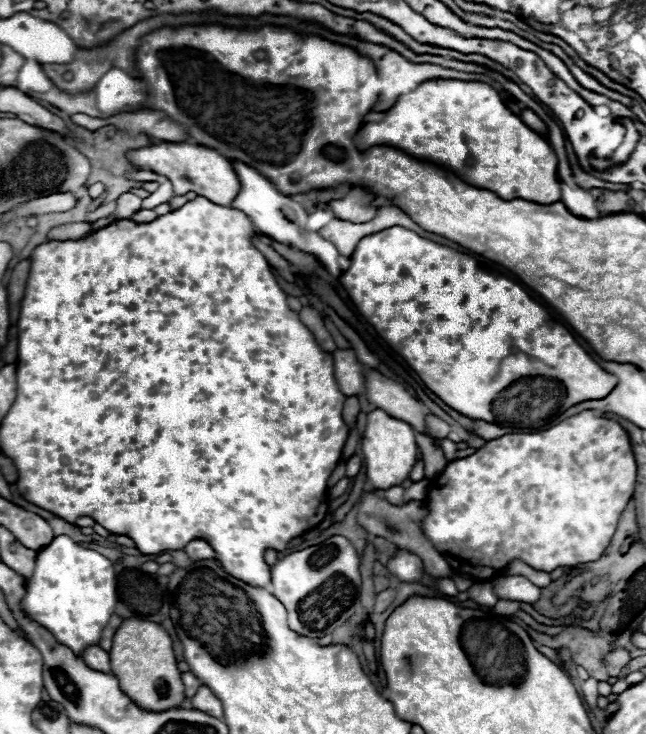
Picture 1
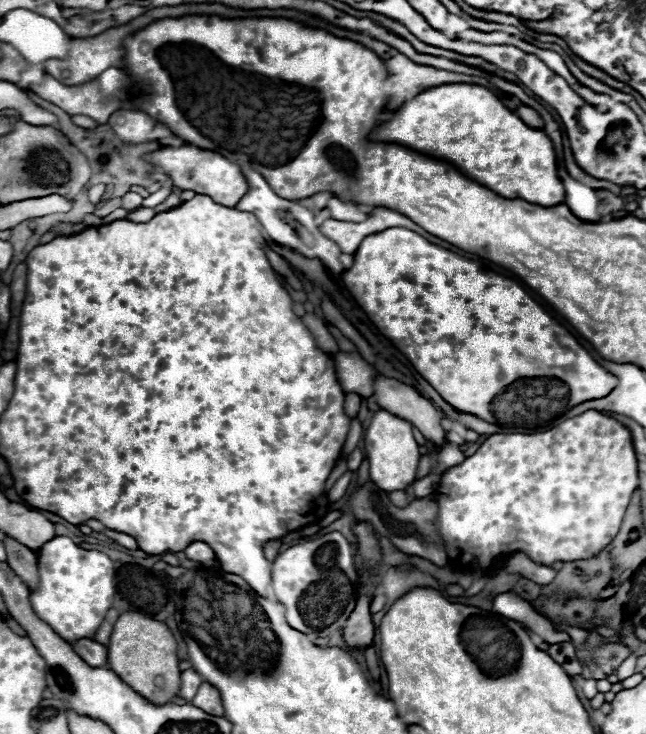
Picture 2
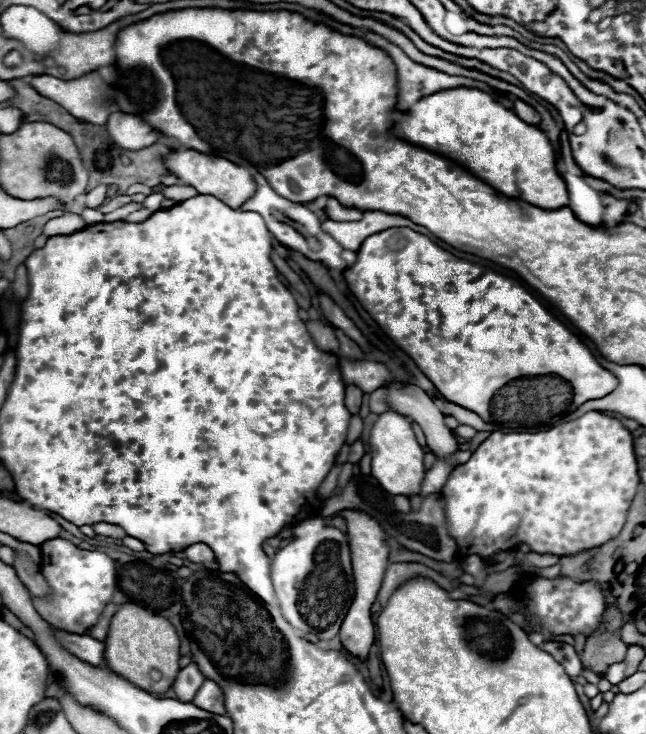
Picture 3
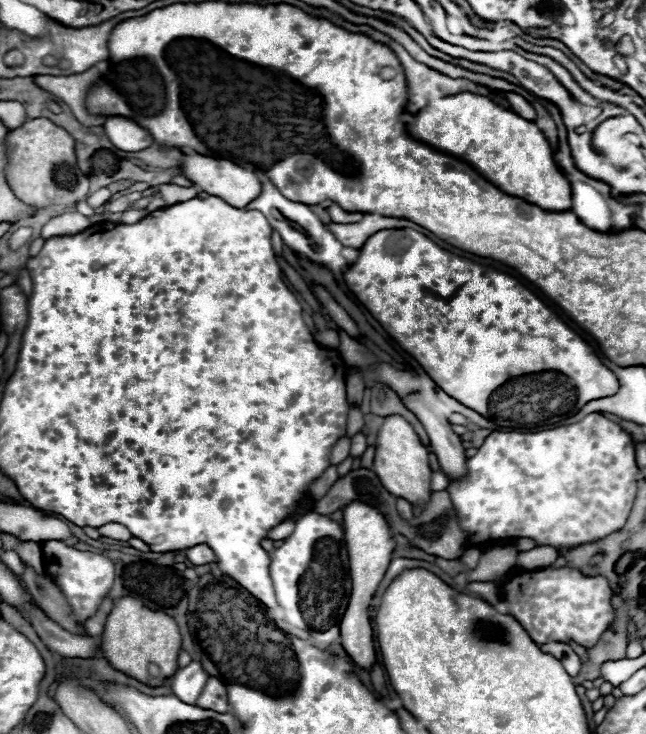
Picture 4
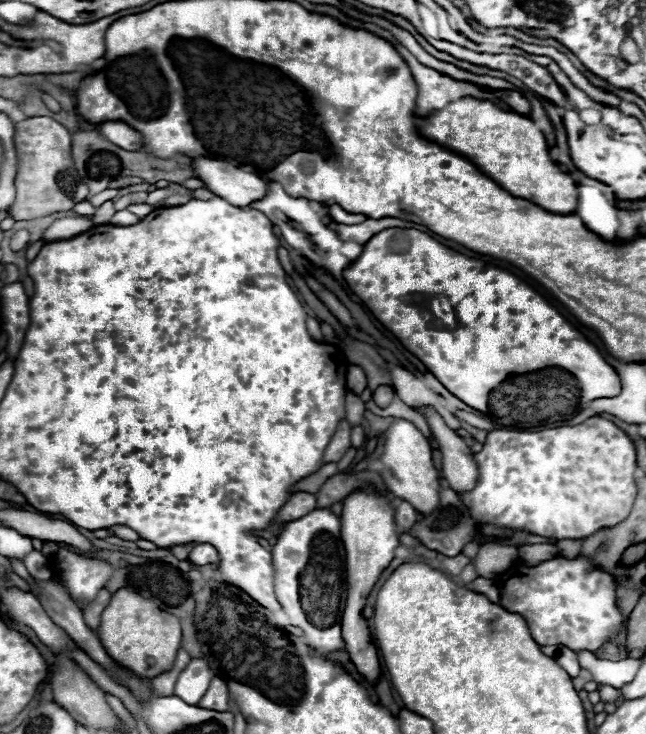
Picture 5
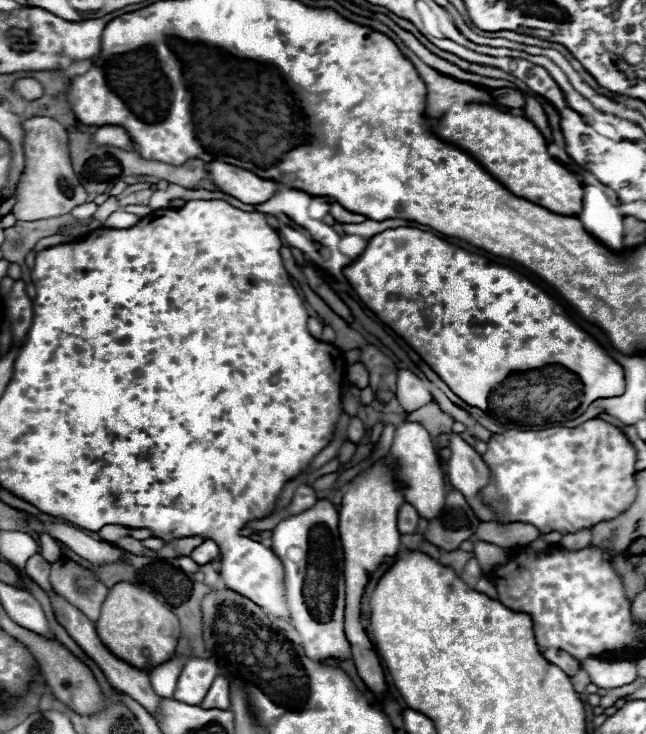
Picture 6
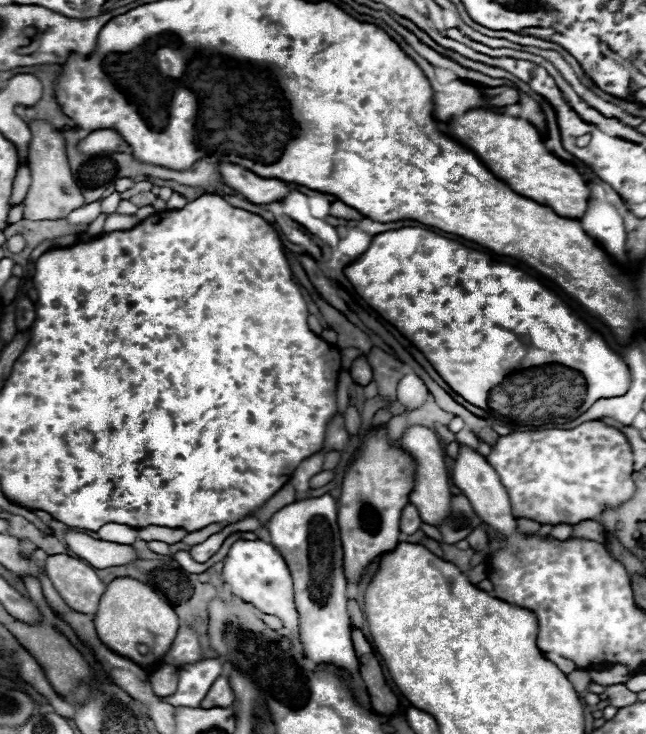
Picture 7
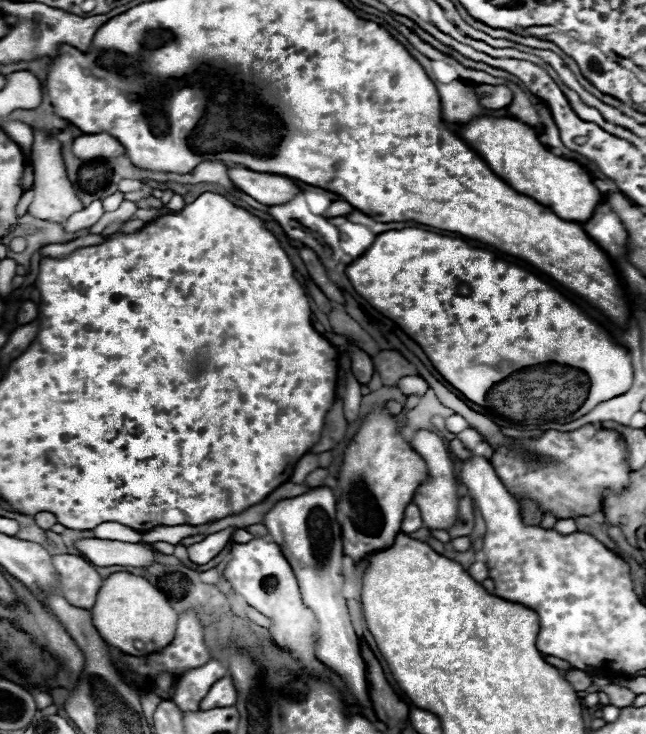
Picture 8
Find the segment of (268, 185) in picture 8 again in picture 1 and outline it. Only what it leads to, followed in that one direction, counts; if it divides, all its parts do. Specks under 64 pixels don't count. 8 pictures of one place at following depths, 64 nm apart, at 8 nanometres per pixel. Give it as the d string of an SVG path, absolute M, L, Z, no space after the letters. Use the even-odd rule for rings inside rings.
M158 142L150 148L140 148L130 152L128 158L136 166L148 166L152 172L166 176L172 182L176 196L182 196L186 192L196 192L198 196L206 196L214 204L230 206L240 192L240 180L236 176L232 162L228 158L222 158L222 154L218 154L216 150L210 150L198 144Z

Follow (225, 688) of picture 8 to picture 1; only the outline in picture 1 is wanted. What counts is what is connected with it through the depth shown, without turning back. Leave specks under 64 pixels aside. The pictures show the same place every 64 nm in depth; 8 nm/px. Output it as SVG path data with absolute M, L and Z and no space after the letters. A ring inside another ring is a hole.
M204 684L198 688L196 696L192 698L192 706L202 710L202 712L206 712L206 714L214 714L214 718L222 718L222 704L220 704L220 700Z

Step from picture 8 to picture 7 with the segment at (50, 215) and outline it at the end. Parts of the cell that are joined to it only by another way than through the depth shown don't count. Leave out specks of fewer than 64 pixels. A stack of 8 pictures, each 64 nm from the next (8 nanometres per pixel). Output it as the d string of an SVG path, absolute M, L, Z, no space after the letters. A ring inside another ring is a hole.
M30 122L30 148L28 148L28 168L32 172L32 184L26 194L24 218L30 220L62 220L72 210L84 206L84 198L70 174L70 166L66 162L66 144L62 134L52 128L48 122Z

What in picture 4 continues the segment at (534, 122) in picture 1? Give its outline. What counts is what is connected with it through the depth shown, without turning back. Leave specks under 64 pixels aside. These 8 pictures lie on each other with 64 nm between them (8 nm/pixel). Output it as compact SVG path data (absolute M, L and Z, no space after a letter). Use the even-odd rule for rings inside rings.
M504 92L504 98L510 102L512 110L514 110L516 114L520 114L522 118L526 118L526 120L534 120L534 118L536 118L534 108L532 108L530 102L524 100L520 94L516 94L516 92Z

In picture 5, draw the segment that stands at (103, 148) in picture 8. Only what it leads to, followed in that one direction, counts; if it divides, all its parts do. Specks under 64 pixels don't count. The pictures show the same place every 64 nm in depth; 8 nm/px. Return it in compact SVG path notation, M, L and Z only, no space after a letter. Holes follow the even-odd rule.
M104 122L104 124L100 124L100 134L108 142L120 146L122 150L134 152L134 150L140 150L142 148L140 134L134 128L126 126L124 122Z

